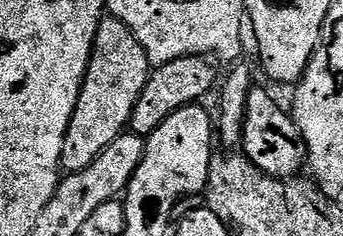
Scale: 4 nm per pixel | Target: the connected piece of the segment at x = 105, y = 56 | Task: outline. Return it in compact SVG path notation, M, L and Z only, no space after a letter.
M104 17L95 34L95 44L91 49L91 60L83 78L83 87L79 90L77 105L73 109L73 117L69 121L69 129L65 133L65 141L61 145L60 168L70 173L85 169L93 163L117 136L128 130L131 114L137 105L137 97L141 95L147 84L147 76L152 72L151 62L147 59L147 51L133 37L131 30L120 19Z

